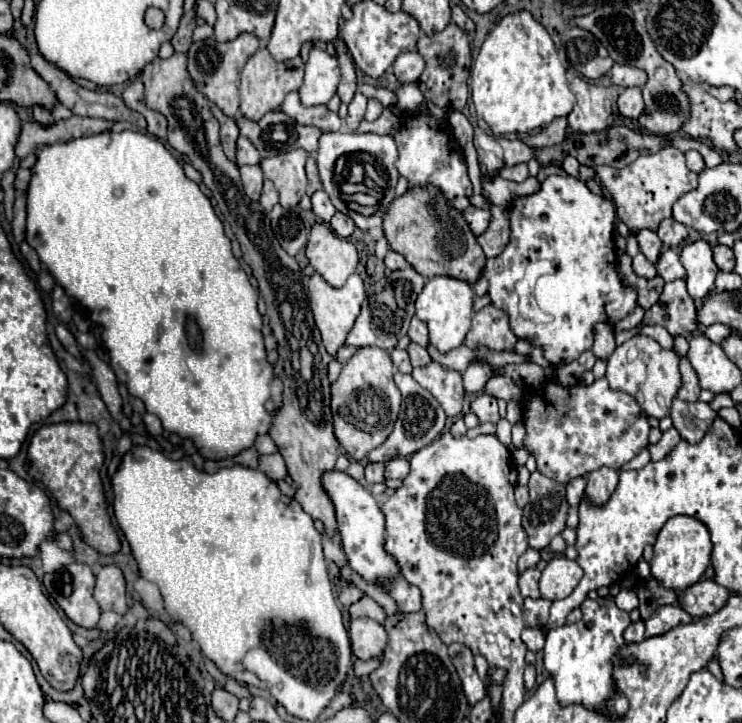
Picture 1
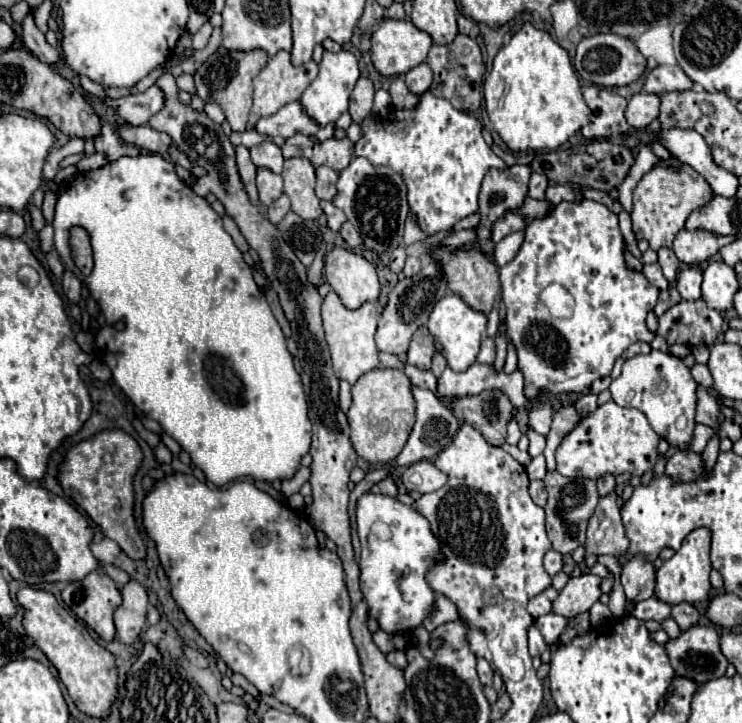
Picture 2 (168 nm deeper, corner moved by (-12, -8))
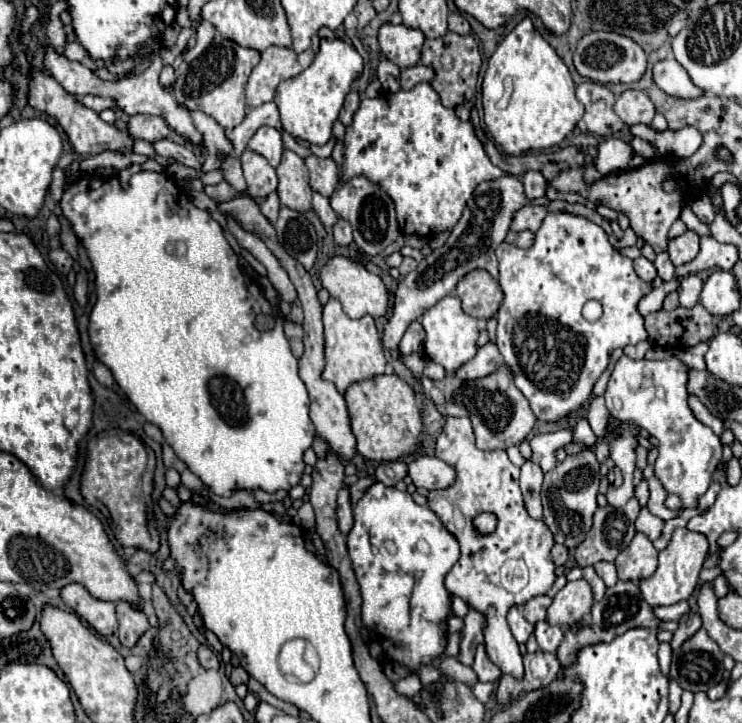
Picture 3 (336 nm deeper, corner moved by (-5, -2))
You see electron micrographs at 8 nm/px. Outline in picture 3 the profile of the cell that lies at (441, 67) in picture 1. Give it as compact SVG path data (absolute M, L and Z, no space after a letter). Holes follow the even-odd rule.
M447 31L447 35L437 39L427 39L421 53L421 63L429 65L435 71L435 79L431 81L431 87L439 93L445 107L457 107L473 99L477 75L481 69L481 55L479 45L473 35L457 35Z

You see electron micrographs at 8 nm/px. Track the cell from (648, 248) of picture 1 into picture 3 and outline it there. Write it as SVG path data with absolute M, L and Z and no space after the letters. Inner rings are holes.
M659 253L653 263L655 263L655 267L657 267L657 275L659 275L663 281L671 281L671 279L675 277L675 267L673 267L673 263L669 261L669 255L667 255L667 253Z

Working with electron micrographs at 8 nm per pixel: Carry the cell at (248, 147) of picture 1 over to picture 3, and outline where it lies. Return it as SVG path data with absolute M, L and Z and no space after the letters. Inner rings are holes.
M261 127L249 141L247 149L263 155L271 167L277 167L283 153L283 141L281 131L275 127Z

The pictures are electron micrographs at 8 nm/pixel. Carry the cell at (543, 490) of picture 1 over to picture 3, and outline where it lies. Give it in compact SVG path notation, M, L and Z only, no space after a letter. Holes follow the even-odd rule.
M579 451L577 455L567 455L555 469L545 473L543 481L543 521L553 531L555 541L575 549L593 525L593 513L597 509L597 489L601 481L601 463L595 457L595 451Z

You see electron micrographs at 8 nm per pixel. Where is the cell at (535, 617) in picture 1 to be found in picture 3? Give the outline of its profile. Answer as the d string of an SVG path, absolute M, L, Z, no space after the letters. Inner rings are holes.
M539 621L539 623L535 625L535 637L537 637L537 643L539 643L539 649L541 649L541 651L555 653L557 647L561 645L563 631L561 631L559 627L549 625L547 621Z

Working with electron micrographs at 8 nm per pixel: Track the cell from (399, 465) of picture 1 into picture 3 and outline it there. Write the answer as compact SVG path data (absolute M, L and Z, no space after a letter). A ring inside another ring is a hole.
M421 455L409 463L409 477L421 489L435 491L451 487L455 483L455 475L457 473L453 471L453 467L449 467L445 461L437 457Z

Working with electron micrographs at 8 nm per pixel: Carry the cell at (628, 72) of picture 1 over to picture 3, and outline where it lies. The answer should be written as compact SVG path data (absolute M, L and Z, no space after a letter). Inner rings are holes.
M665 59L665 61L655 63L653 81L659 89L663 89L671 97L697 99L703 95L703 91L693 85L687 71L675 59Z

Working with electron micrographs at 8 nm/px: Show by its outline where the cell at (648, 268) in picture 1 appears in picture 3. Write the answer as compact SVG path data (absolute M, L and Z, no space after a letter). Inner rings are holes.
M637 257L633 263L635 263L635 273L637 273L643 281L655 281L657 269L655 269L655 265L653 265L651 261L647 261L645 257Z

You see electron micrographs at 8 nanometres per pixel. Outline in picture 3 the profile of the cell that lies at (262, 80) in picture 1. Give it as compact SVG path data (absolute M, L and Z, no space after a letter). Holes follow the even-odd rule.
M269 47L261 53L261 61L253 67L249 75L249 83L245 87L245 97L249 107L259 107L267 101L273 101L275 87L299 75L313 63L315 53L311 49L303 53L295 53L293 49Z

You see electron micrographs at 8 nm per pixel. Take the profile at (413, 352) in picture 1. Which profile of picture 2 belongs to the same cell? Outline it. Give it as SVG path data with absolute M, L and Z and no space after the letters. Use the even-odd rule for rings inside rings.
M420 327L414 333L408 349L408 363L416 365L418 369L430 369L432 353L434 353L434 339L426 327Z

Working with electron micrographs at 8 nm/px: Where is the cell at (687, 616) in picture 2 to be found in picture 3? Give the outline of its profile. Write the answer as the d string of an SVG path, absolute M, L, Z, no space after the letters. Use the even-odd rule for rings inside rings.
M687 613L687 615L679 621L679 629L677 629L675 635L673 635L673 641L671 641L673 651L675 651L677 647L681 647L681 643L685 643L685 639L691 639L699 629L701 629L701 617L699 617L697 613Z

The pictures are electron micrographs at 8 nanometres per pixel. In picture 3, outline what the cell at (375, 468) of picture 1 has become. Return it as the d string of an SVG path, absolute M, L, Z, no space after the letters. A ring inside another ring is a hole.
M363 477L363 479L359 479L355 485L349 487L349 495L351 495L351 503L353 503L353 505L363 497L363 493L367 491L367 487L369 487L373 481L375 481L375 479L371 479L371 477Z

